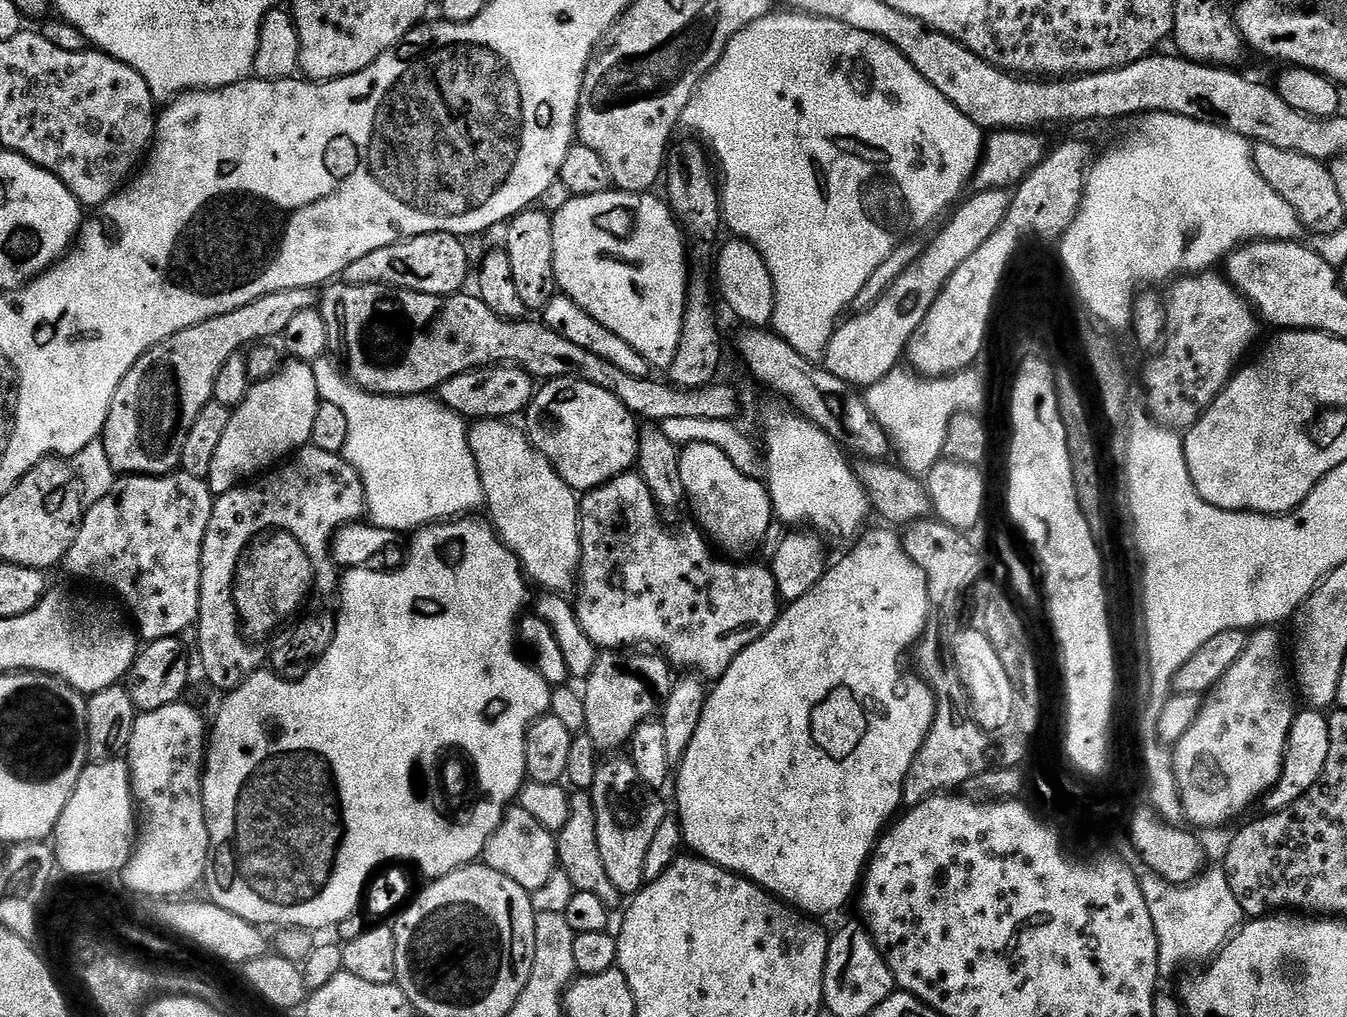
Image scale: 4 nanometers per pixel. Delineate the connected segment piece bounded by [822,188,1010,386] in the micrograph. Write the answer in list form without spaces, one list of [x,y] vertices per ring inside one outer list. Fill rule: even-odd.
[[[990,188],[975,194],[977,196],[969,195],[947,217],[948,225],[933,238],[932,245],[921,251],[920,257],[901,274],[894,286],[890,286],[890,290],[886,290],[886,294],[882,294],[877,304],[865,312],[849,315],[837,327],[822,361],[823,367],[834,374],[834,378],[842,378],[842,382],[853,386],[869,386],[885,378],[905,359],[911,336],[922,326],[944,284],[1006,218],[1010,199],[1007,191]]]

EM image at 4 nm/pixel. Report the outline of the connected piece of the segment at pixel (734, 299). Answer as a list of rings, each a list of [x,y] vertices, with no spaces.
[[[728,238],[724,244],[724,249],[716,256],[716,272],[714,268],[714,284],[718,289],[718,296],[724,299],[724,304],[737,316],[744,326],[754,328],[768,328],[772,323],[772,315],[774,314],[774,282],[770,270],[766,266],[766,262],[762,258],[762,254],[750,242],[739,238]]]

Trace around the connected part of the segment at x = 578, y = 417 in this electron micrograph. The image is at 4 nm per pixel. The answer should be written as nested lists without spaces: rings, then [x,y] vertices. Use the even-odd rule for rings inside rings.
[[[569,376],[561,380],[550,380],[541,383],[526,409],[528,441],[537,452],[542,453],[556,468],[558,475],[572,487],[573,492],[583,494],[601,488],[615,476],[621,476],[636,464],[636,446],[638,443],[637,417],[632,415],[614,394],[606,394],[606,390],[598,386],[590,386],[590,382],[572,380]]]

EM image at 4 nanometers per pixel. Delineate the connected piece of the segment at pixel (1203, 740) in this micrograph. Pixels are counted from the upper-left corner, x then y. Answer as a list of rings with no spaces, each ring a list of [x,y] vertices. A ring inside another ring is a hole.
[[[1260,626],[1249,635],[1246,650],[1242,650],[1241,657],[1207,693],[1196,721],[1171,749],[1184,815],[1189,825],[1197,824],[1192,825],[1197,829],[1220,828],[1238,819],[1255,800],[1257,803],[1264,793],[1272,790],[1284,769],[1284,751],[1298,711],[1298,700],[1290,683],[1289,669],[1288,672],[1284,669],[1284,644],[1272,628],[1275,627]]]

